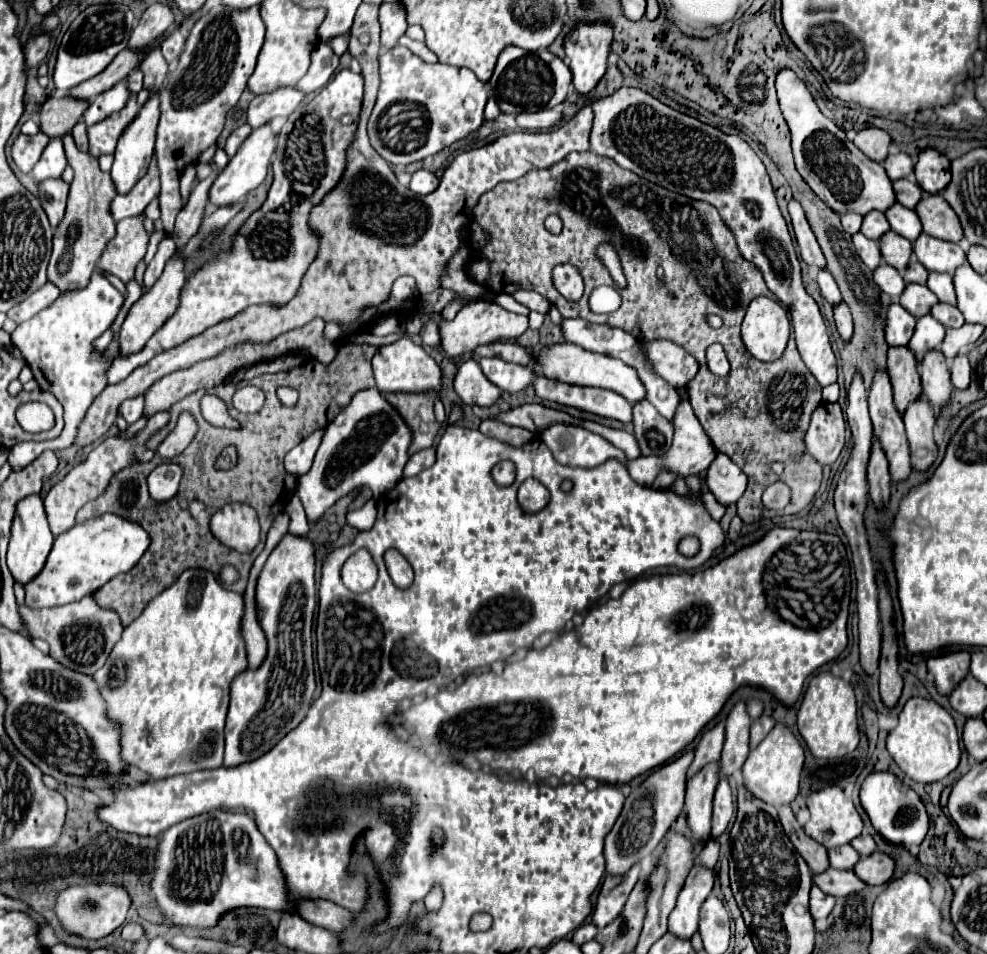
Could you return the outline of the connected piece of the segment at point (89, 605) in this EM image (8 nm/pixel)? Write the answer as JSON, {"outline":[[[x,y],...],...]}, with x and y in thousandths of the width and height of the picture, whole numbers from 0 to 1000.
{"outline":[[[94,623],[86,625],[80,631],[68,635],[56,635],[56,637],[31,639],[27,635],[19,635],[19,644],[29,667],[48,671],[52,677],[52,688],[60,696],[76,704],[84,704],[88,709],[94,709],[106,696],[106,692],[110,690],[114,677],[119,675],[125,662],[121,646],[112,639],[100,637],[94,629]]]}

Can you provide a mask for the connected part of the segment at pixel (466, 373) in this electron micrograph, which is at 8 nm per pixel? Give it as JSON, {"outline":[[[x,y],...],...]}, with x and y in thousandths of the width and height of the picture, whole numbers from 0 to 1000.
{"outline":[[[479,375],[467,382],[461,394],[461,411],[467,421],[475,426],[499,426],[508,415],[508,409],[491,396],[485,386],[485,379]]]}

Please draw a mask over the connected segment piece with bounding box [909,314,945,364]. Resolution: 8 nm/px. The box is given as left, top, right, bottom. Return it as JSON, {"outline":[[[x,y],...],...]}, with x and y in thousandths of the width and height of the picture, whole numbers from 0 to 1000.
{"outline":[[[935,331],[929,335],[929,344],[927,344],[927,350],[921,358],[921,365],[923,369],[927,371],[929,375],[929,382],[933,382],[935,373],[943,367],[949,367],[953,363],[957,354],[957,344],[955,340],[951,340],[945,331]]]}

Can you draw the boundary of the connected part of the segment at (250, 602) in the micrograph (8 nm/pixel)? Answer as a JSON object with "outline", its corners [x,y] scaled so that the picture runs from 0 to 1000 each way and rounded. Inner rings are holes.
{"outline":[[[275,560],[271,562],[266,579],[256,589],[256,595],[254,595],[254,602],[252,602],[252,612],[250,612],[250,618],[246,623],[248,644],[246,644],[246,650],[244,650],[244,667],[246,667],[246,673],[248,673],[250,692],[252,692],[254,700],[260,700],[271,688],[271,671],[268,671],[264,656],[260,654],[260,639],[258,639],[258,612],[260,612],[260,604],[262,604],[268,587],[271,587],[271,577],[277,577]]]}

